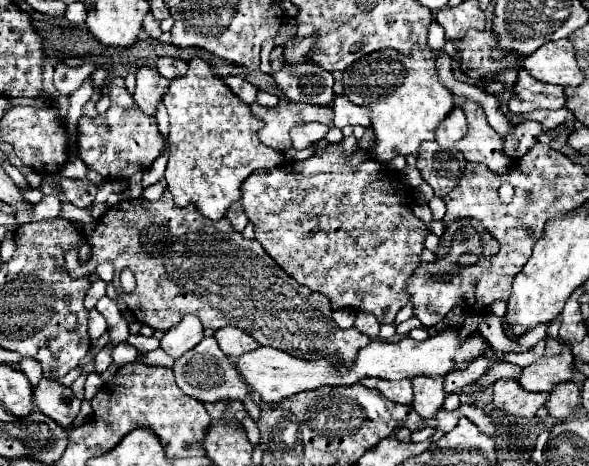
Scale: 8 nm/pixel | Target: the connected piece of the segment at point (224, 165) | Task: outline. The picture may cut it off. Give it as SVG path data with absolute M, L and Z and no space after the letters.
M201 58L189 60L189 70L183 78L175 78L169 82L167 92L163 94L163 102L169 110L169 162L167 162L167 190L173 194L177 206L185 208L187 204L195 204L203 216L209 220L221 220L231 202L241 198L241 184L243 180L253 174L257 168L273 168L285 160L283 152L277 152L265 146L257 132L261 128L261 120L251 114L251 108L243 104L237 96L227 90L221 78L217 78L209 64Z

